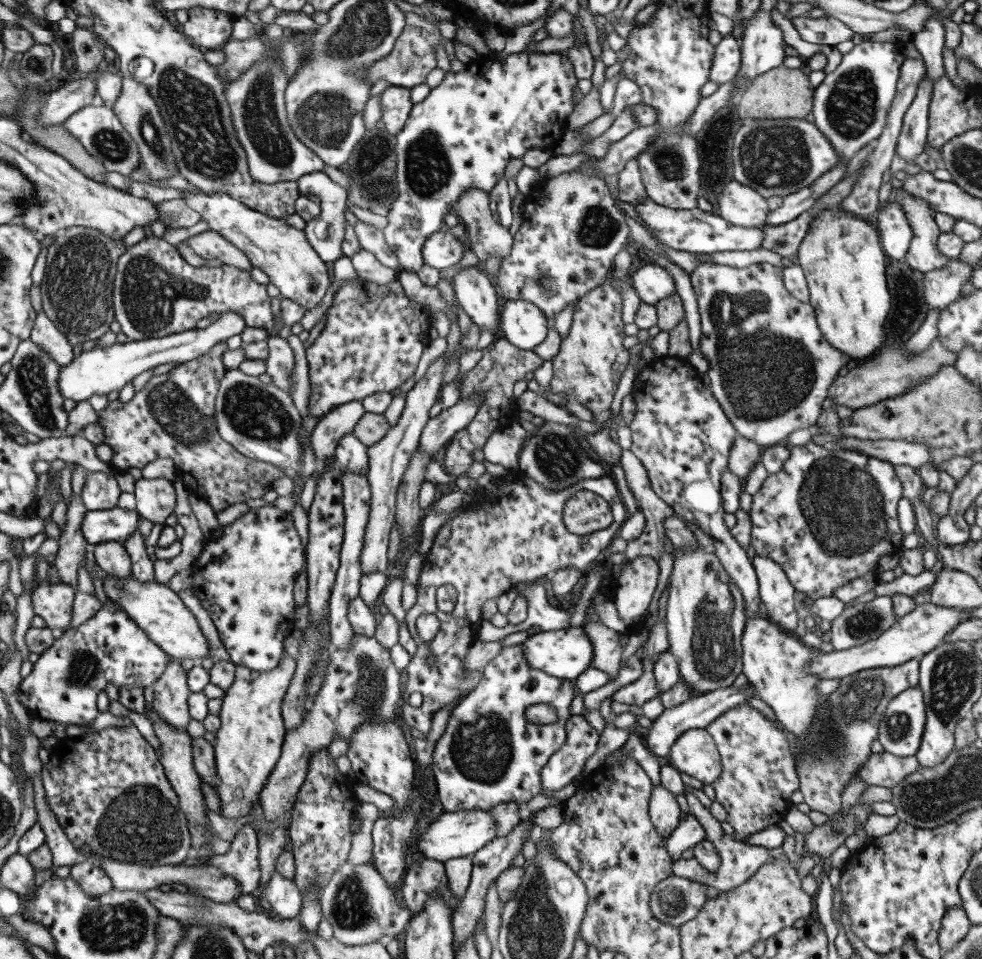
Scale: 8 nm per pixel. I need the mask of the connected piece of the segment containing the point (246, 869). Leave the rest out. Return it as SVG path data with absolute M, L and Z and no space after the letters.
M251 823L241 825L225 854L212 857L209 864L228 874L241 887L243 894L256 892L260 879L256 834Z

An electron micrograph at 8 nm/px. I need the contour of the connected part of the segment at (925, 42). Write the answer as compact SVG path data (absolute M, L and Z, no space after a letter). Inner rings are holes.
M934 14L926 20L926 24L919 32L913 33L910 37L910 41L924 62L927 77L931 80L931 86L939 80L939 77L944 75L941 63L943 34L943 25Z

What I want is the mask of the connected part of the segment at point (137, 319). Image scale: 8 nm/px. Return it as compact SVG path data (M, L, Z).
M152 235L151 237L144 236L138 242L135 242L135 244L128 246L125 249L125 252L122 252L121 256L117 259L117 262L114 264L114 268L114 281L112 282L112 309L117 324L120 326L121 332L123 332L128 339L133 341L145 340L148 338L161 338L162 336L167 336L168 334L175 334L176 332L195 329L197 320L201 320L201 318L207 318L207 316L209 316L209 314L213 314L213 312L219 315L223 314L224 312L229 312L230 310L241 316L245 327L262 328L268 330L275 327L274 316L271 315L271 310L269 309L270 297L265 292L265 285L257 284L257 281L254 281L251 278L249 271L241 270L239 268L235 268L234 266L229 266L228 264L222 264L217 267L207 267L207 265L200 267L190 266L179 255L179 253L177 253L176 247L169 245L169 243L167 243L167 241L161 237L156 237L155 235Z

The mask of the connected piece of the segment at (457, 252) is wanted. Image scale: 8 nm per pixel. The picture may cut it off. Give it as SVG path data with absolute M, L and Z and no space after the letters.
M441 228L425 239L422 246L422 261L438 271L455 266L463 256L465 244L464 237L456 238Z

